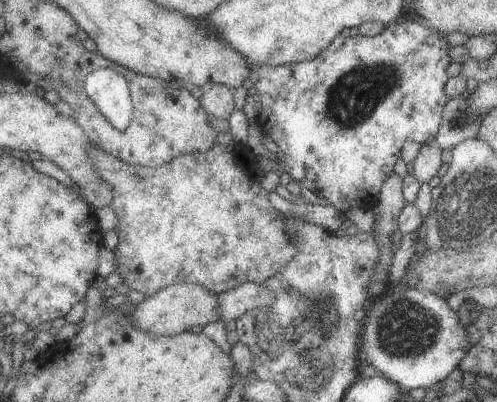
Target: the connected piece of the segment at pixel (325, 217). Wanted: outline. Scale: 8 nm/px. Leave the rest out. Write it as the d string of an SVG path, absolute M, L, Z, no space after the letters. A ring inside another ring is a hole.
M275 191L269 192L268 199L274 208L285 214L285 216L291 216L296 220L320 226L331 233L335 233L340 229L343 222L347 219L345 214L340 213L331 205L323 206L311 203L297 205L291 200L283 199Z

